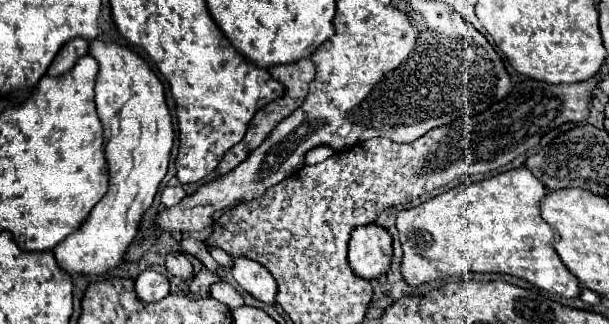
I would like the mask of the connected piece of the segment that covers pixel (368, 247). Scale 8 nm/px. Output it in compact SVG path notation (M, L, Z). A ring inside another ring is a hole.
M367 224L353 230L349 240L349 264L357 276L363 280L375 280L387 274L391 256L391 234L385 228Z

